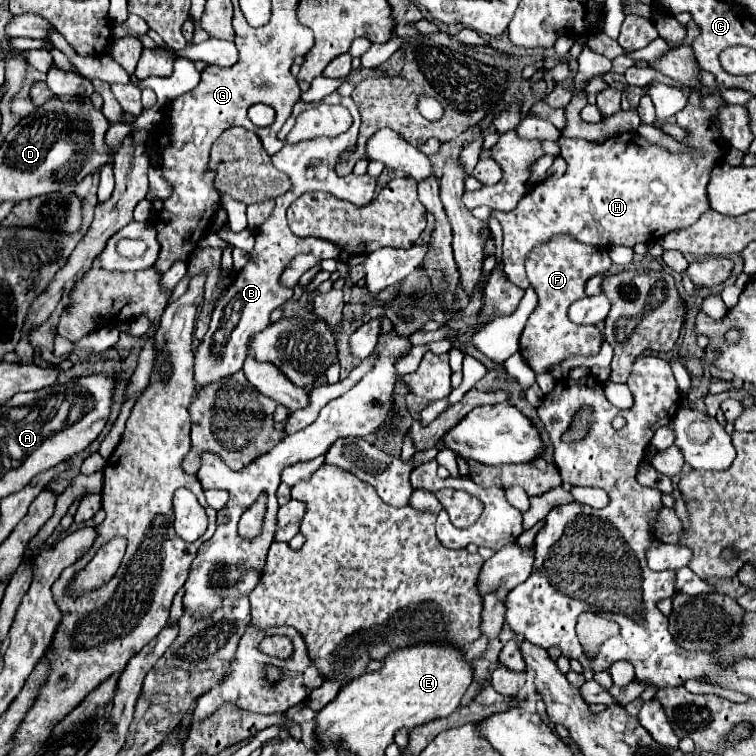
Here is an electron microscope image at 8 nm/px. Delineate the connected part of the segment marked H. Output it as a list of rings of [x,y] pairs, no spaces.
[[[706,95],[700,105],[688,103],[678,113],[678,125],[686,131],[682,143],[692,147],[690,151],[668,151],[638,133],[622,133],[610,137],[602,145],[562,137],[558,145],[562,149],[560,155],[568,163],[566,175],[538,183],[512,211],[492,211],[490,215],[502,225],[502,261],[506,277],[514,285],[526,289],[530,285],[522,267],[526,251],[560,231],[592,247],[634,247],[636,243],[650,243],[670,231],[688,227],[690,217],[706,213],[710,209],[706,205],[708,149],[728,147],[718,119],[718,111],[724,105],[726,101],[720,95]]]

